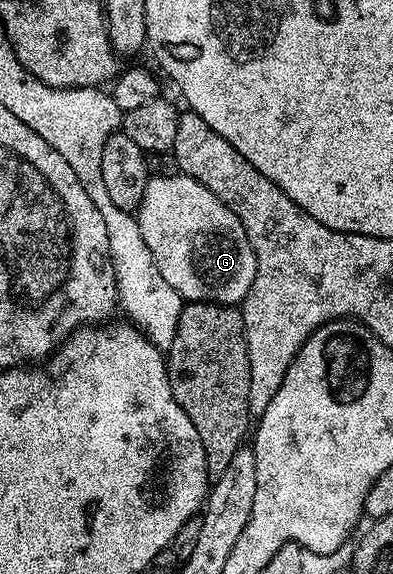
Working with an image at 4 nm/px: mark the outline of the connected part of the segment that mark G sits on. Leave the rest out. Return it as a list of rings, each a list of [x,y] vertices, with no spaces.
[[[179,173],[174,176],[152,176],[144,188],[136,217],[140,232],[152,251],[152,260],[160,268],[160,276],[186,302],[213,302],[215,306],[237,307],[248,296],[252,280],[256,280],[256,254],[248,240],[244,224],[218,197],[200,180]]]

